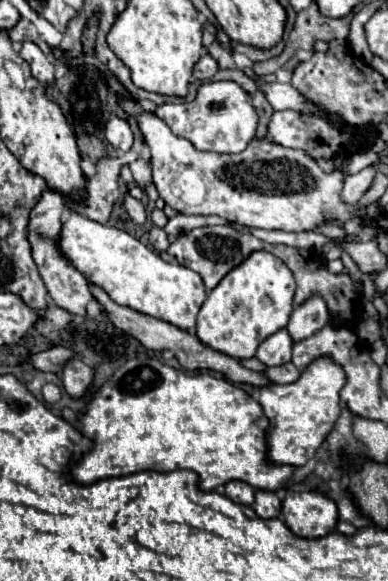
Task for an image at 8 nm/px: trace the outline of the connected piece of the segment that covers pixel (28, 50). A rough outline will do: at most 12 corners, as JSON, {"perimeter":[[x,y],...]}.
{"perimeter":[[24,43],[20,57],[44,87],[56,83],[54,63],[34,43]]}

